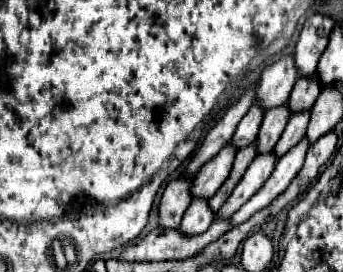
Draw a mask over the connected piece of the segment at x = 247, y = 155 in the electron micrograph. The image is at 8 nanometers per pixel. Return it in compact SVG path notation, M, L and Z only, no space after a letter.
M251 143L251 145L247 145L247 147L243 147L243 149L237 151L237 159L235 159L235 163L233 163L233 171L231 171L229 179L225 181L225 185L219 187L219 191L215 193L215 197L227 199L227 197L231 195L231 191L235 189L235 185L239 183L239 179L243 177L245 169L249 167L249 163L253 161L255 155L257 155L257 151L255 151L255 143Z

